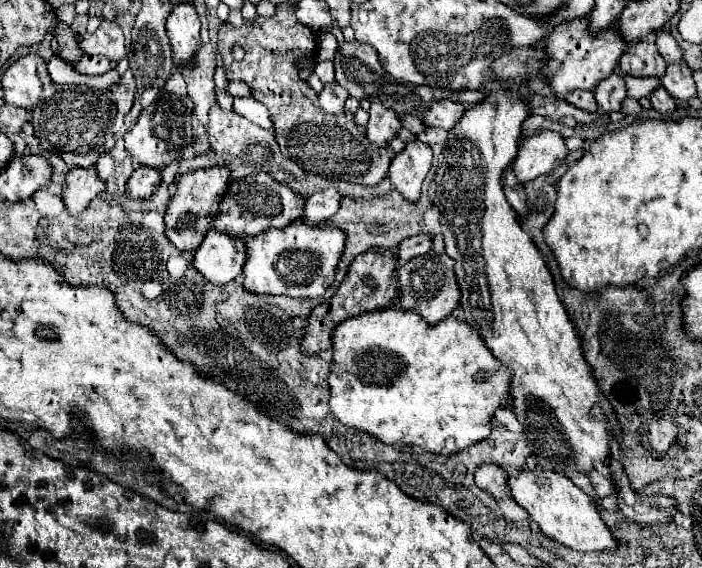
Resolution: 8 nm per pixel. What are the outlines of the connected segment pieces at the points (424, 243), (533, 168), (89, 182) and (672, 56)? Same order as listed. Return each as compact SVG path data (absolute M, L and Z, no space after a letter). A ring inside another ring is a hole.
M418 234L402 240L402 244L398 246L398 266L406 264L416 256L426 254L430 248L432 248L432 234Z
M540 132L530 138L524 138L518 148L518 156L512 164L512 170L520 184L526 184L550 170L558 168L566 160L568 148L564 138L558 132Z
M74 166L64 180L64 190L62 190L62 198L66 202L68 212L72 214L80 214L82 210L88 208L88 204L92 202L94 196L98 196L104 190L104 182L98 178L96 168L78 168Z
M656 30L656 46L658 46L660 56L662 56L668 64L682 60L680 46L678 46L676 40L670 36L670 32L666 32L666 30Z

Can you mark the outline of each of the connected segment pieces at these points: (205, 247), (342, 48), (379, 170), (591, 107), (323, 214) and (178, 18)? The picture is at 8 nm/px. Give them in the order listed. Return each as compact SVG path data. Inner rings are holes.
M210 230L196 250L194 266L212 284L224 286L226 282L242 276L246 262L246 244L240 238L226 236L218 230Z
M344 42L338 46L336 56L334 56L334 68L336 68L336 82L348 90L352 98L358 100L368 100L368 102L380 102L386 108L394 110L396 114L412 114L422 118L426 108L430 108L430 102L448 98L448 90L438 90L438 88L426 88L426 86L414 86L406 82L394 80L380 64L374 48L362 44L362 42Z
M280 4L270 18L258 16L252 22L246 20L240 28L224 24L218 30L218 52L224 58L226 78L244 82L252 90L252 98L268 108L282 154L300 168L332 180L350 180L366 186L378 184L388 172L390 150L372 144L366 138L366 130L354 122L352 112L334 116L318 108L318 94L298 76L302 62L314 54L316 42L308 42L308 26L294 16L294 8L296 4ZM236 44L246 52L240 62L232 58Z
M572 90L564 96L564 100L574 104L580 110L586 110L586 112L596 112L598 110L598 104L596 104L594 94L590 90Z
M326 188L318 194L308 196L306 198L304 222L310 224L310 226L326 222L330 216L334 216L334 212L338 212L340 198L342 198L342 194L338 192L338 188Z
M190 2L172 6L166 20L166 32L172 44L176 68L188 66L200 48L200 20L196 8Z

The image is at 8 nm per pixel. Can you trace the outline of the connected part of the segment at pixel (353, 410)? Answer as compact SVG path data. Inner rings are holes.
M386 308L386 310L372 310L366 314L358 314L352 316L348 320L344 320L342 324L338 324L338 328L334 330L334 370L328 378L330 384L330 408L332 414L346 426L350 428L358 428L364 432L370 432L372 436L376 436L378 440L386 442L386 444L412 444L412 446L420 446L432 454L456 454L476 442L482 442L484 438L490 436L492 432L492 418L494 412L498 408L502 408L504 404L508 404L510 400L510 382L512 382L512 374L510 368L502 366L500 360L494 358L494 354L490 352L490 348L486 348L484 340L474 332L474 328L470 324L466 324L464 320L456 318L456 316L448 316L442 322L430 326L426 324L426 320L422 316L418 316L416 312L410 310L402 310L402 308Z

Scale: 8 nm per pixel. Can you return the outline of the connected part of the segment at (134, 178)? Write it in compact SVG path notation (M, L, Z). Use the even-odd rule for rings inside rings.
M140 166L132 172L128 184L126 184L126 196L136 200L136 198L150 198L154 194L154 190L160 186L162 176L160 170L156 168L146 168Z

